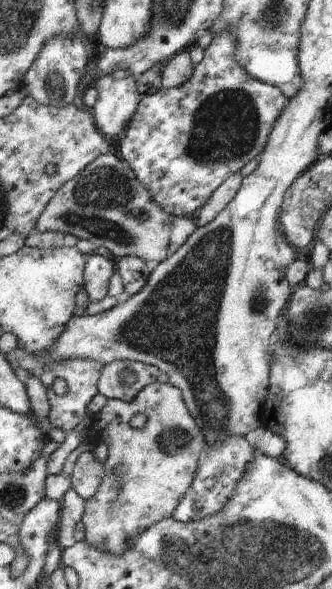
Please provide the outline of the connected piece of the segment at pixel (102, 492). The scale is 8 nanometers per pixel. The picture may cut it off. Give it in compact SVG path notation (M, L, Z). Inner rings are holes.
M156 381L145 386L131 403L107 399L105 407L89 418L93 422L88 436L107 444L108 458L104 463L106 474L97 493L87 499L84 505L81 521L85 528L84 542L99 551L119 557L138 540L140 533L161 520L172 517L192 486L198 462L203 458L208 445L201 428L184 404L181 390L170 383L161 384ZM137 414L143 414L147 418L143 429L133 429L129 425L130 419Z

